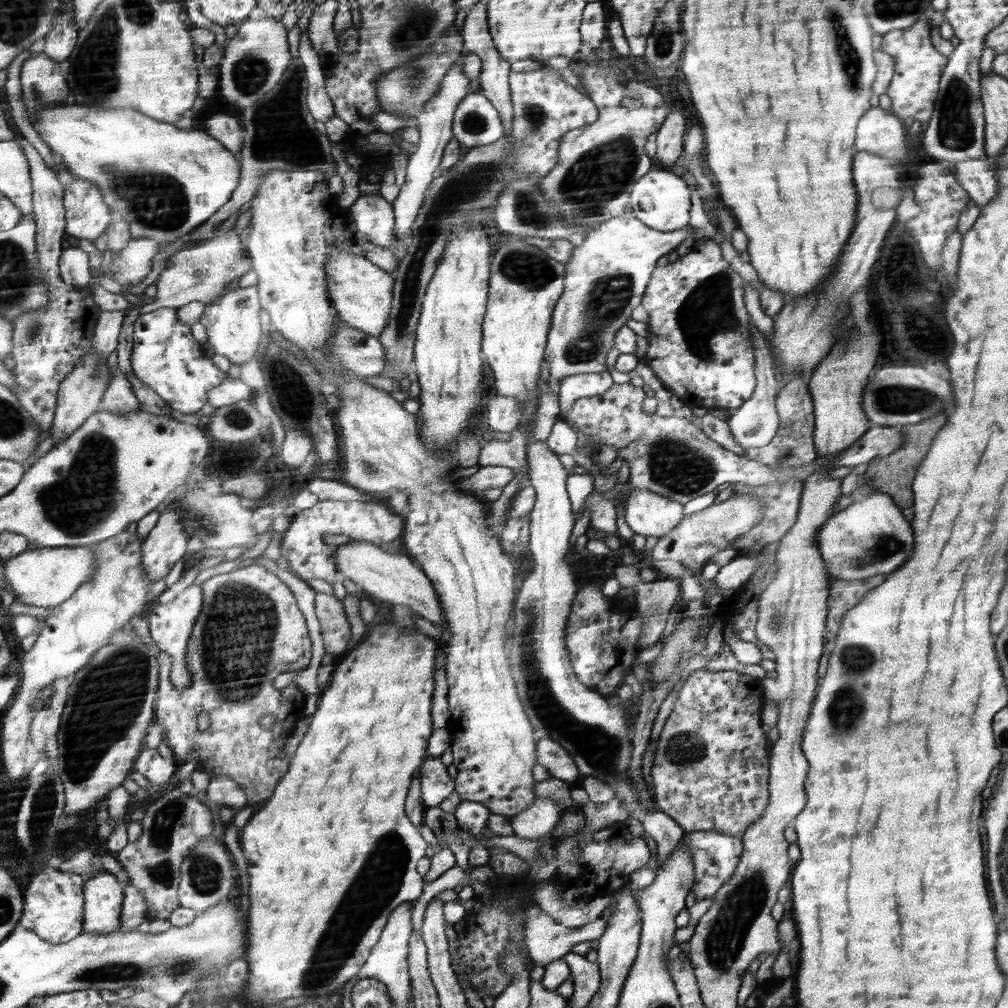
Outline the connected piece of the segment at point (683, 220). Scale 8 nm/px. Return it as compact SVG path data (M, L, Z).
M653 168L634 183L627 211L641 219L643 223L646 223L646 226L654 227L659 231L688 227L692 206L691 191L688 186L682 176L672 174L671 170Z

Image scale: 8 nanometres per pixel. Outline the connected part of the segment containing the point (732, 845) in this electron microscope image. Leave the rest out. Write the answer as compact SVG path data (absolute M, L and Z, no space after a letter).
M698 831L688 832L682 839L684 845L692 851L692 862L694 862L694 882L692 891L696 896L696 902L711 898L717 890L726 884L734 869L738 866L744 852L743 833L729 835L722 831Z

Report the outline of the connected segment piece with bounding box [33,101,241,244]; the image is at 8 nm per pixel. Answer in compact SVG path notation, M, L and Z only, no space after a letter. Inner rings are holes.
M72 101L48 106L36 117L38 120L33 125L42 140L62 155L66 168L75 177L94 179L98 183L113 212L130 220L133 238L152 238L163 244L186 239L224 209L241 182L240 162L235 153L202 126L184 130L136 110L96 110L91 105Z

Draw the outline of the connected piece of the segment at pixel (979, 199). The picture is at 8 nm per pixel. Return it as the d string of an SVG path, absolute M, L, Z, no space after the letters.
M970 159L955 162L954 174L964 187L969 198L982 208L996 194L996 176L992 174L989 160Z

